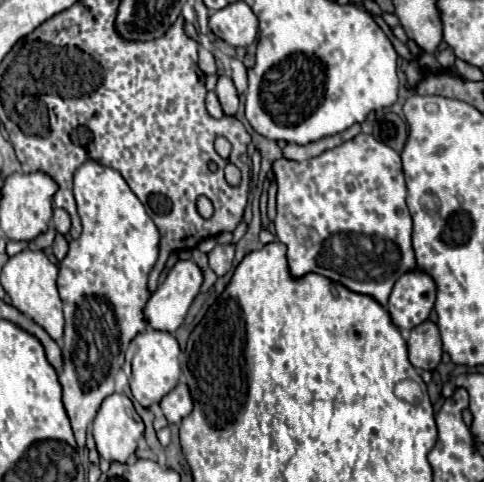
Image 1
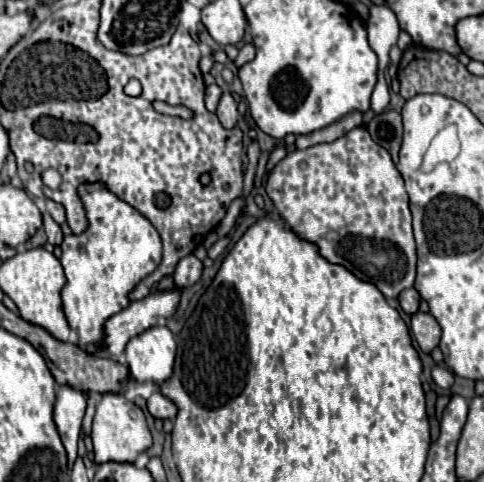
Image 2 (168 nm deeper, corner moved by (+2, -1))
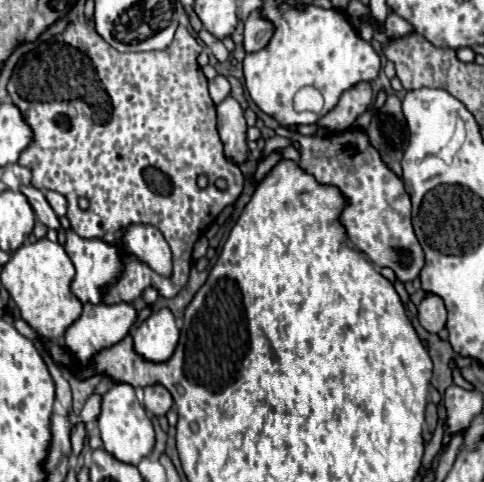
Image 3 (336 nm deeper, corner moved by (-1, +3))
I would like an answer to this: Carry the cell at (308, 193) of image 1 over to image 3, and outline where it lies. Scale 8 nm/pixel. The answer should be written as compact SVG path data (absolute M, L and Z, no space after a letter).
M350 128L344 132L336 132L332 136L302 136L300 138L300 166L310 172L320 184L334 184L342 190L342 194L348 198L348 206L342 212L342 224L348 230L350 244L364 252L376 266L390 266L396 272L396 278L402 282L412 282L422 266L424 266L424 252L418 244L418 238L412 230L410 222L410 196L404 190L402 180L380 160L380 154L368 144L368 136L364 136L362 130Z

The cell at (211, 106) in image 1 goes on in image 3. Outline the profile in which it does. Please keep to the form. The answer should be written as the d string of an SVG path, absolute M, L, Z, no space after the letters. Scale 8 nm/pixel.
M218 74L218 76L210 82L210 96L212 96L214 104L220 104L228 94L230 94L230 82L228 82L224 76Z

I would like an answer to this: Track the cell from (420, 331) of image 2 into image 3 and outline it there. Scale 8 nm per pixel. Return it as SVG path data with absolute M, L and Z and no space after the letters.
M426 294L418 306L418 320L428 332L440 332L446 324L446 308L440 296Z

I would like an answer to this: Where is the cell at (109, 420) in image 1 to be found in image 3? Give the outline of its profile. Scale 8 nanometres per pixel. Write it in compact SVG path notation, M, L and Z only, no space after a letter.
M114 384L102 398L102 412L98 418L100 436L104 440L104 450L116 456L120 462L138 464L144 456L148 456L154 448L154 428L146 410L140 406L134 388L130 384Z

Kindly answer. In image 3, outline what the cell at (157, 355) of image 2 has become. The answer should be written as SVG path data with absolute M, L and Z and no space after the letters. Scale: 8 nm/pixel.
M168 308L150 314L134 330L134 350L150 362L168 360L176 344L178 344L178 328Z

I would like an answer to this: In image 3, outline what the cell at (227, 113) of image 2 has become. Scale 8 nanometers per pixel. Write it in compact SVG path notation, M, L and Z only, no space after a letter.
M228 96L224 102L216 106L218 110L218 134L224 144L224 156L234 162L242 164L248 158L248 140L246 140L246 120L242 106Z

